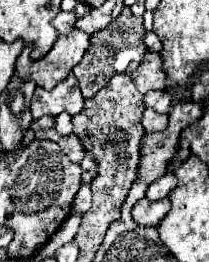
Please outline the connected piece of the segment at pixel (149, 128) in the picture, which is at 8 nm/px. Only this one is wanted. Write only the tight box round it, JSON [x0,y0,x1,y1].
[142,109,168,133]

